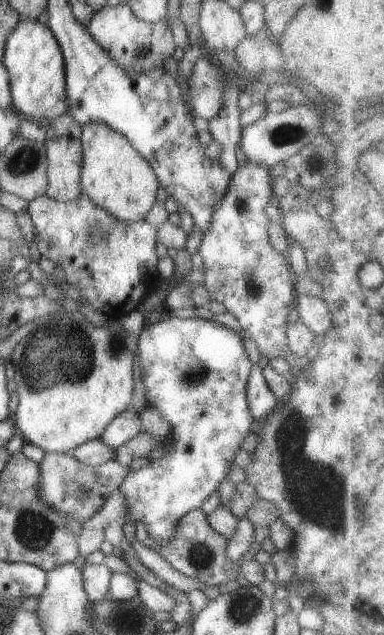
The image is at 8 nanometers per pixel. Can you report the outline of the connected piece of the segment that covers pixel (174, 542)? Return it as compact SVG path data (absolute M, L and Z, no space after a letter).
M201 509L190 510L178 520L176 528L173 530L174 536L168 544L162 544L162 542L156 542L148 532L146 532L146 526L140 522L136 526L136 540L144 546L155 550L160 554L161 558L164 558L172 568L176 568L178 572L190 576L192 579L197 579L203 584L226 584L226 582L236 580L237 574L231 571L232 566L229 565L228 558L225 557L225 550L229 539L216 532L208 520L206 520L206 514Z

